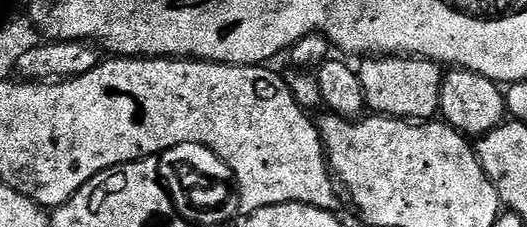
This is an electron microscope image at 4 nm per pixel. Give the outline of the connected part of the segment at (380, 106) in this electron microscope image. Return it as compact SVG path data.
M374 55L357 66L360 87L364 87L366 109L383 117L401 117L411 121L429 121L439 116L443 66L425 57Z

